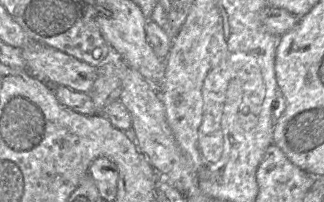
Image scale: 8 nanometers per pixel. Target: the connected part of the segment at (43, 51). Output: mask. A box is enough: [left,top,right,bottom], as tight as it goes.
[21,43,97,93]

